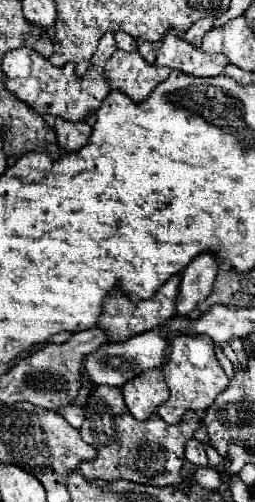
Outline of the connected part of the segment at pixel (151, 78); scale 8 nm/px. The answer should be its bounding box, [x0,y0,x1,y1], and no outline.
[105,49,171,101]

